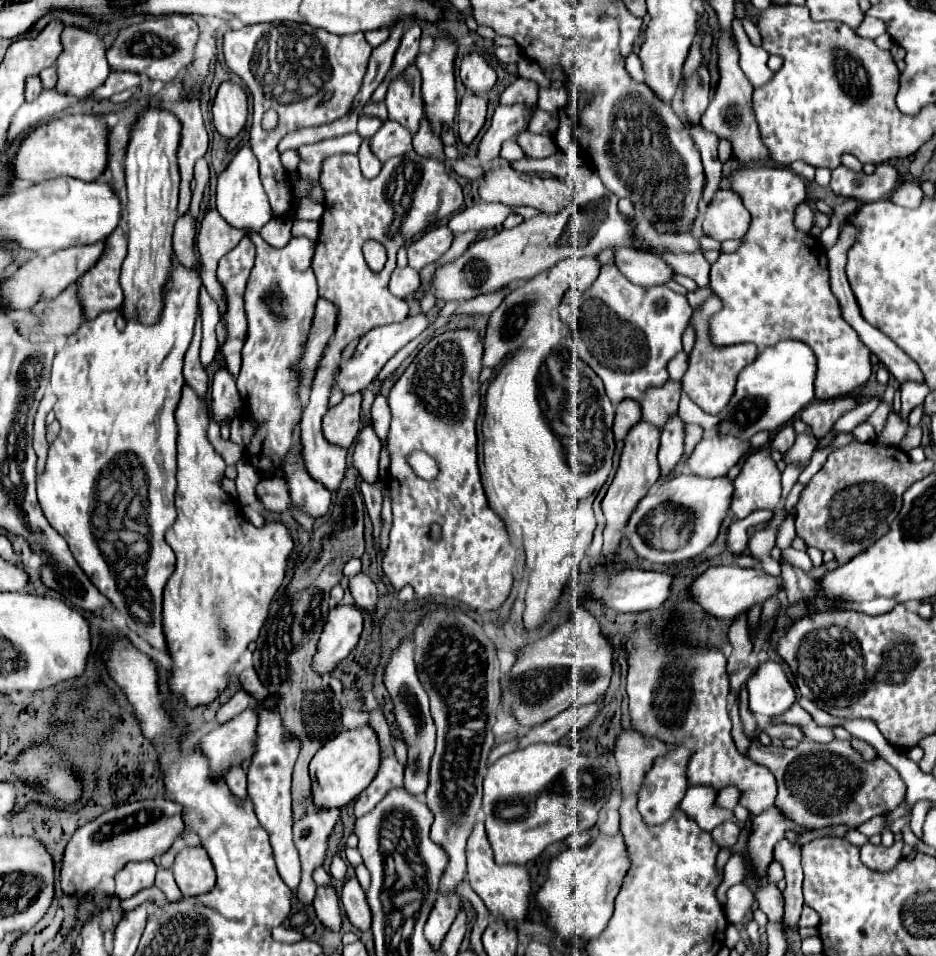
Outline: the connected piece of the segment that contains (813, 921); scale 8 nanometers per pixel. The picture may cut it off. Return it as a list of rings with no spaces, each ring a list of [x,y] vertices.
[[[804,907],[802,909],[802,915],[800,915],[800,921],[798,921],[798,927],[816,927],[820,921],[818,913],[810,907]]]

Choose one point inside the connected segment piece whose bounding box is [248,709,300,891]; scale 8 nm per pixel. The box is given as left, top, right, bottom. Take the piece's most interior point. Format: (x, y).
(269, 776)

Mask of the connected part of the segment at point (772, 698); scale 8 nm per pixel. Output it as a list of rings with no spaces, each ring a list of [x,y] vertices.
[[[774,661],[762,663],[746,687],[750,693],[750,711],[764,719],[780,717],[796,703],[796,693],[790,681],[780,663]]]

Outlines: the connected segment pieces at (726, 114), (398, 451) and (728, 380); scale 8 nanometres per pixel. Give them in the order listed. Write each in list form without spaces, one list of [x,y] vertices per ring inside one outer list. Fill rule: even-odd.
[[[720,31],[716,47],[718,47],[718,73],[720,73],[720,79],[718,79],[718,85],[714,87],[712,101],[710,101],[708,109],[704,111],[704,115],[700,119],[700,125],[706,131],[716,133],[718,139],[730,141],[732,155],[742,165],[756,163],[756,161],[768,161],[770,153],[768,153],[766,145],[762,143],[760,129],[758,129],[756,117],[752,113],[752,91],[754,91],[754,87],[748,81],[748,77],[744,77],[744,73],[742,73],[742,69],[738,65],[738,43],[736,43],[732,33]]]
[[[458,329],[458,331],[446,331],[434,339],[430,339],[414,357],[414,361],[410,363],[410,367],[402,373],[402,377],[396,381],[396,385],[392,387],[390,395],[388,395],[388,405],[390,405],[390,431],[386,435],[386,451],[390,455],[390,497],[392,497],[392,517],[394,517],[394,527],[390,529],[390,545],[386,549],[384,561],[382,561],[382,571],[388,577],[390,585],[400,591],[402,587],[410,585],[414,589],[416,599],[426,599],[426,597],[450,597],[450,599],[460,599],[466,605],[472,605],[472,609],[480,609],[480,611],[496,611],[504,605],[504,601],[508,599],[510,591],[512,591],[512,583],[514,583],[514,567],[516,567],[516,547],[510,543],[508,533],[504,529],[504,523],[500,521],[500,517],[488,507],[482,483],[480,483],[480,473],[478,473],[478,461],[476,461],[476,417],[480,411],[480,371],[482,371],[482,341],[478,337],[476,331],[472,329]],[[414,451],[424,451],[428,453],[432,459],[436,459],[438,463],[438,477],[434,481],[422,481],[420,477],[416,477],[416,473],[412,471],[412,467],[408,465],[408,455]],[[438,523],[442,529],[442,537],[440,539],[432,539],[430,537],[430,525]]]
[[[712,295],[698,311],[694,311],[692,319],[696,325],[696,345],[694,345],[694,351],[690,353],[690,359],[688,359],[688,371],[682,377],[682,389],[708,415],[718,415],[728,405],[728,401],[732,399],[734,387],[736,387],[738,373],[746,365],[750,365],[758,355],[756,345],[728,345],[724,349],[712,345],[712,339],[708,337],[708,321],[720,309],[722,309],[720,297]]]

